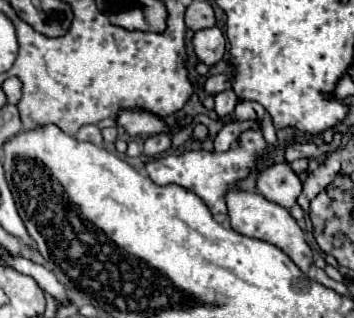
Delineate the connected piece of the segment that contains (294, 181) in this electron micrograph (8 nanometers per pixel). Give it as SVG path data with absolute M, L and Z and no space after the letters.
M279 163L279 165L269 165L259 175L257 189L265 199L285 209L291 209L301 193L301 181L287 163Z

